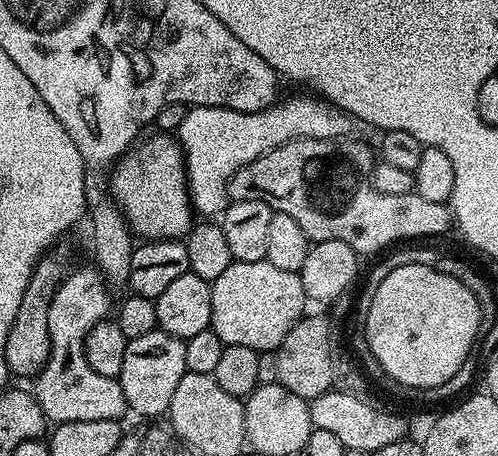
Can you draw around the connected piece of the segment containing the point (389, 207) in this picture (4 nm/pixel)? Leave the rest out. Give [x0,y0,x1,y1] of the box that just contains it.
[228,137,454,256]

